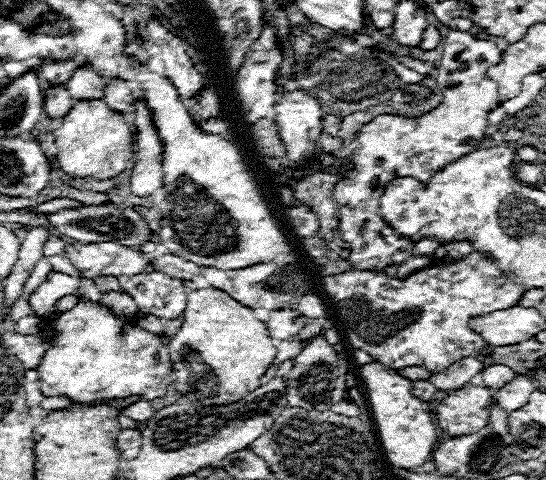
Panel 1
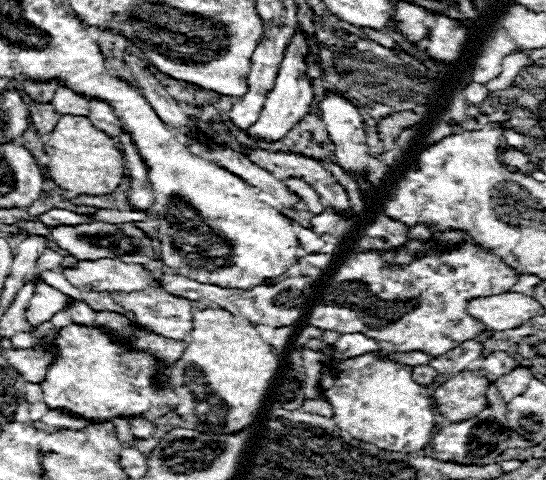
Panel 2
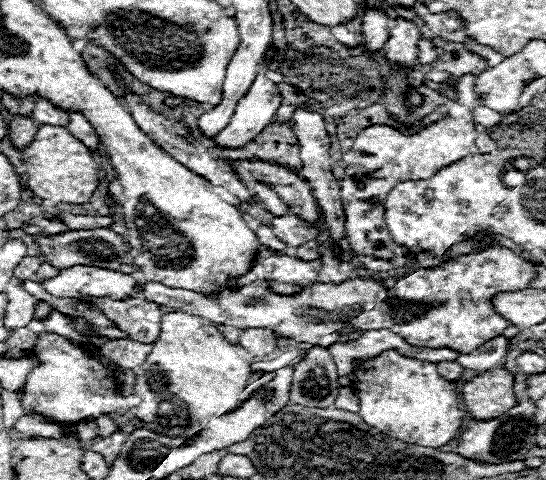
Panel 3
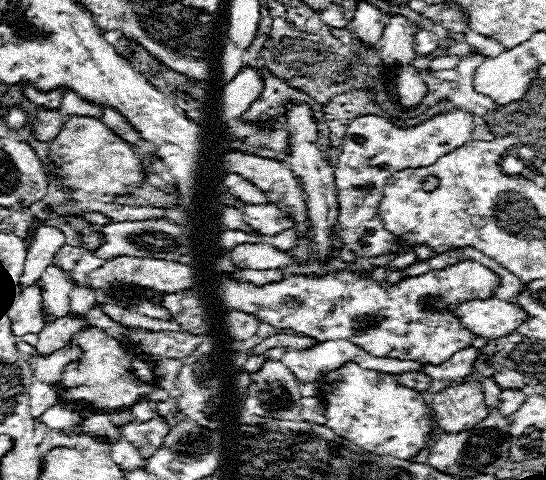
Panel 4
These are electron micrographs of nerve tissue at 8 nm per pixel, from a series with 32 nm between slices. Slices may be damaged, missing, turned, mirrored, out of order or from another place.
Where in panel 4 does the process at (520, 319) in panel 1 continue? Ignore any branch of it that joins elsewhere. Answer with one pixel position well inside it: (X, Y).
(492, 319)

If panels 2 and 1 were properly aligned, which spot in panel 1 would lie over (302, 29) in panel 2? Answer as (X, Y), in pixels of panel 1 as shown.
(267, 37)

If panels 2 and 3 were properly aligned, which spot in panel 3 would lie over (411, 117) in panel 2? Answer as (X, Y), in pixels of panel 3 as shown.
(372, 116)

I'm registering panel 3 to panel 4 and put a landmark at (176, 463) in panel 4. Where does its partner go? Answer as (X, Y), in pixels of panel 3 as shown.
(135, 474)

